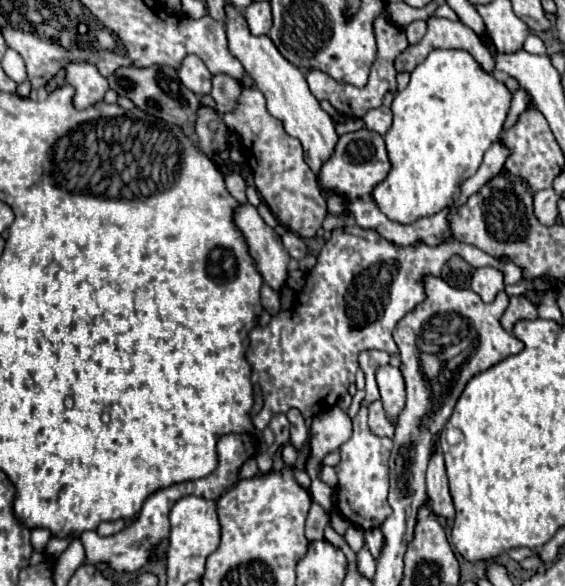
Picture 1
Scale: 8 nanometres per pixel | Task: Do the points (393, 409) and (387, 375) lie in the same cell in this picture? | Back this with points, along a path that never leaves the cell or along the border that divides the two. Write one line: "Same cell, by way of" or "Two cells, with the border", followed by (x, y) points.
Same cell, by way of (387, 397)

